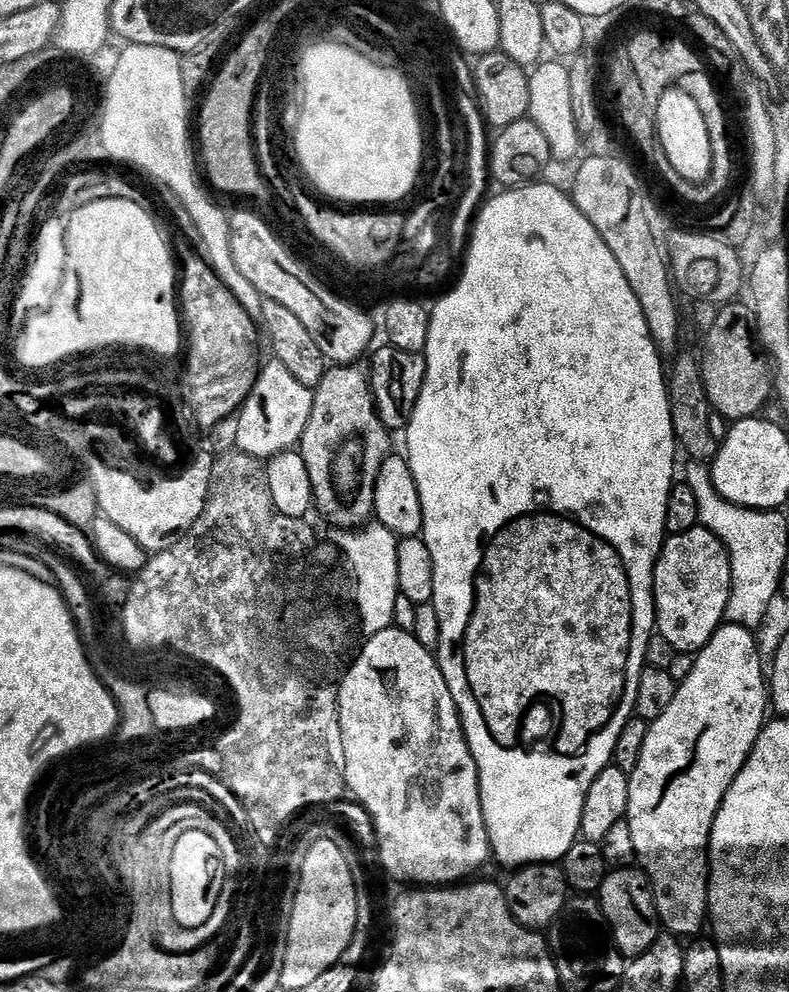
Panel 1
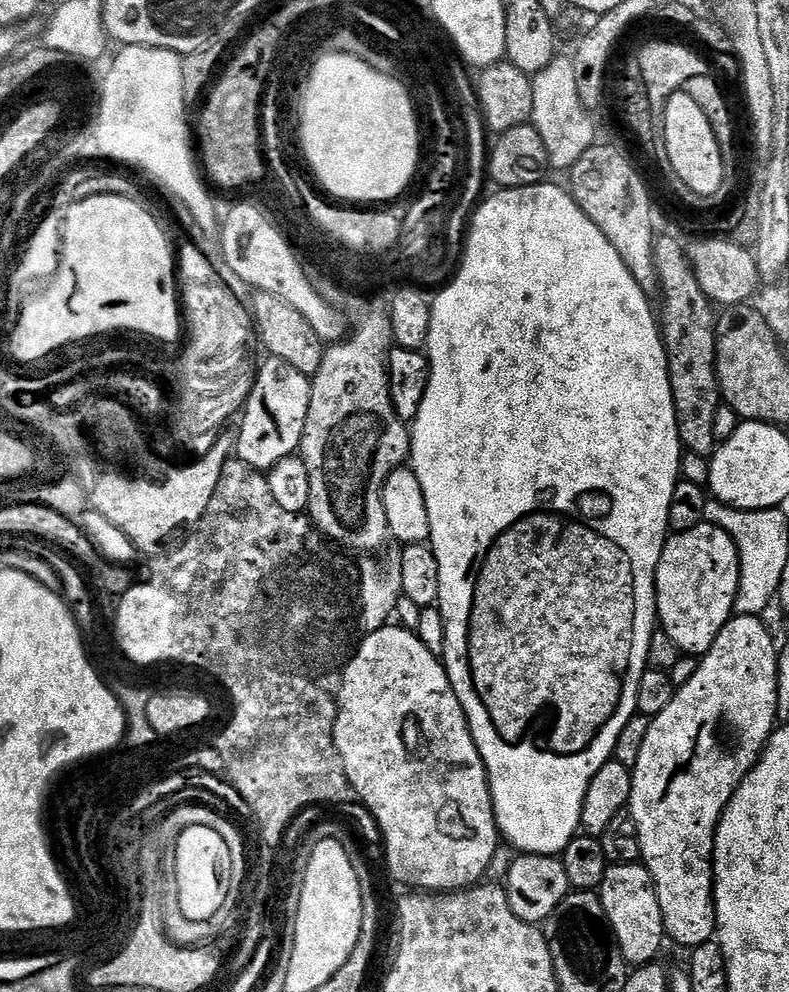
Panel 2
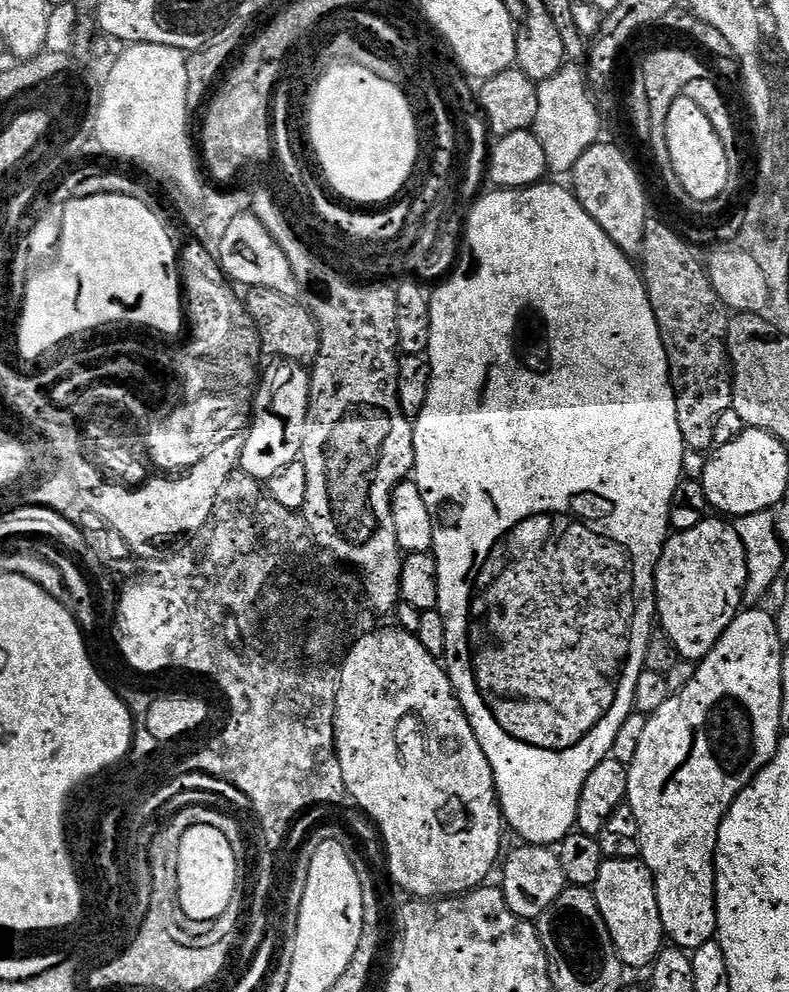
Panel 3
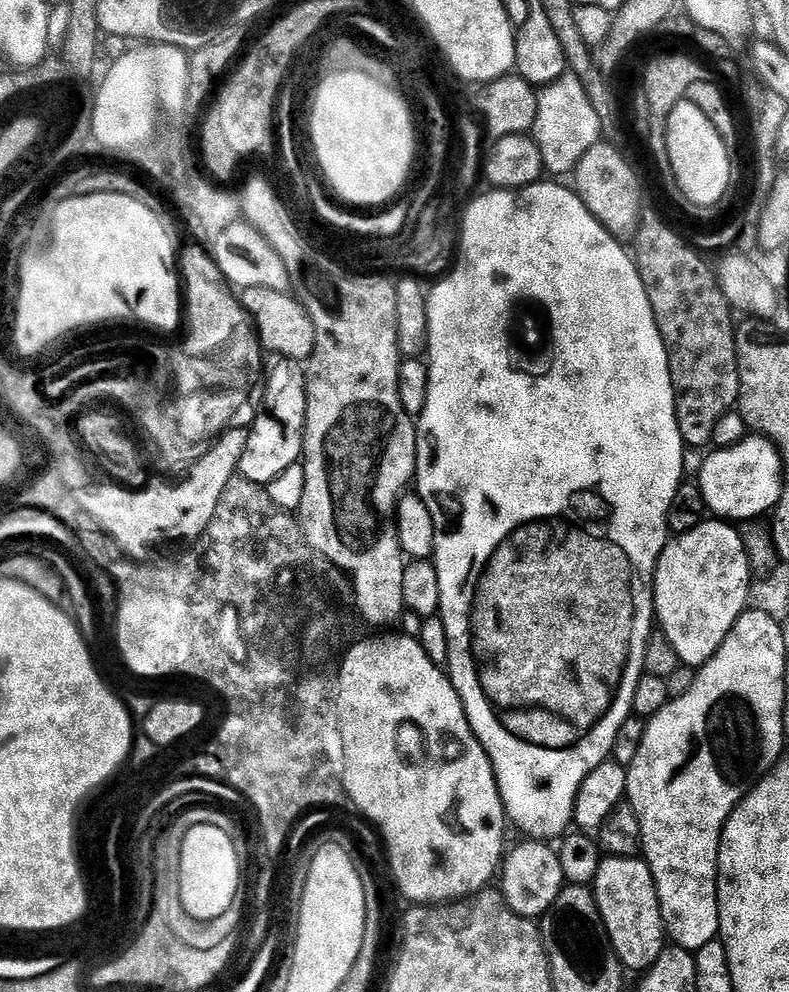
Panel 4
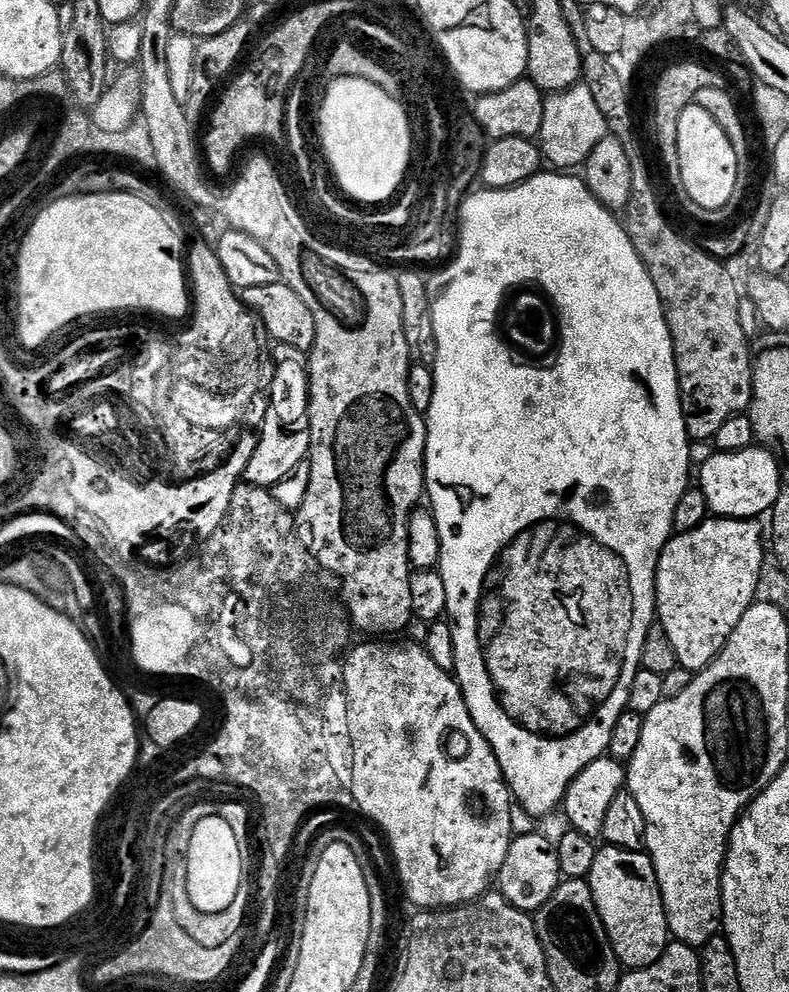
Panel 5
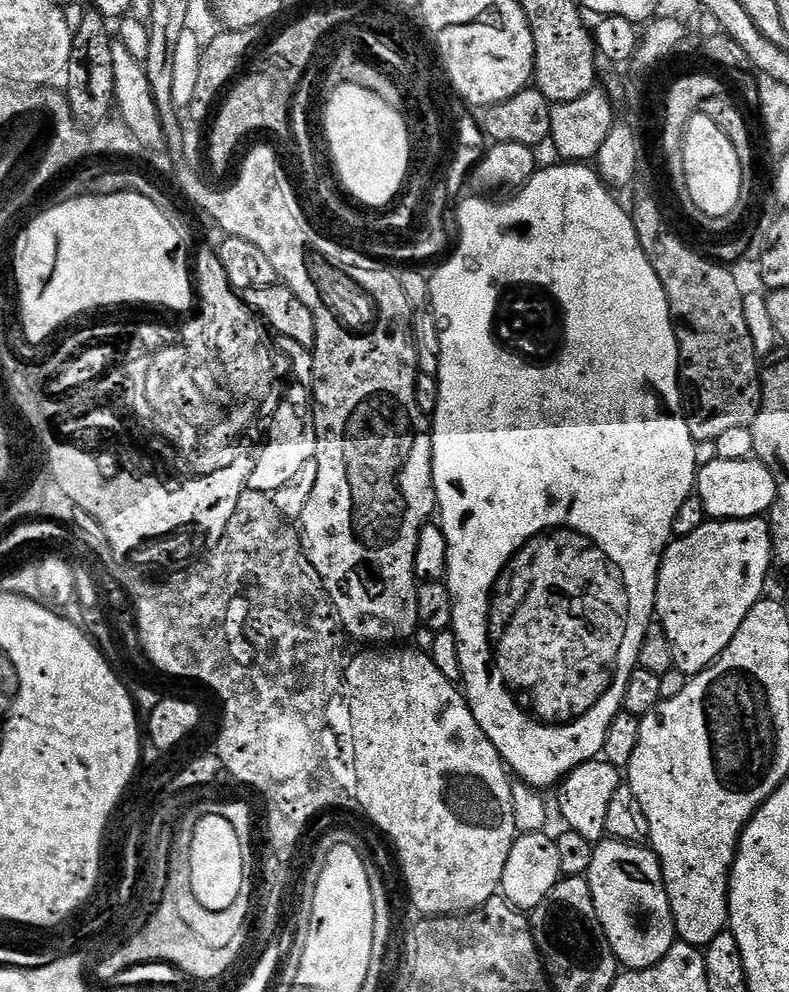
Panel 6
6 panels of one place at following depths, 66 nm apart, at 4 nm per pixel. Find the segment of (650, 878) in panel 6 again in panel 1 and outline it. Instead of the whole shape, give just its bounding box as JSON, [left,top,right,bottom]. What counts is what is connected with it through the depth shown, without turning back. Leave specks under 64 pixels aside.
[598,867,662,958]

